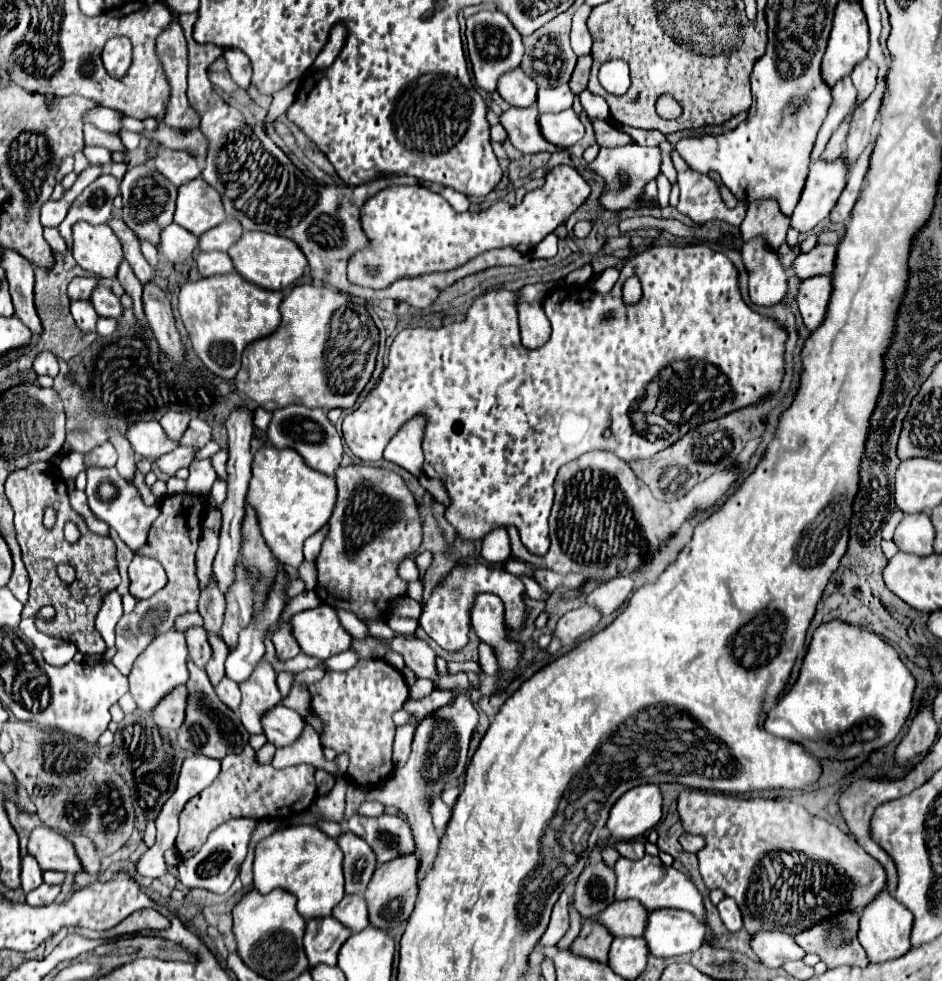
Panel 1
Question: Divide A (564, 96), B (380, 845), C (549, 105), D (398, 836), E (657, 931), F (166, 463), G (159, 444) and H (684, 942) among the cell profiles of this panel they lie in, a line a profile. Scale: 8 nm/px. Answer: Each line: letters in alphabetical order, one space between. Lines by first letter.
A C
B D
E H
F
G

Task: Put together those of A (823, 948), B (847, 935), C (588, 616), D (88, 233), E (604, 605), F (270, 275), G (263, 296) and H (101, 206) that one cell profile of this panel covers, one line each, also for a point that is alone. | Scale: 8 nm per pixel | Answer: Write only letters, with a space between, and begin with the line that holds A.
A B
C
D
E
F
G
H

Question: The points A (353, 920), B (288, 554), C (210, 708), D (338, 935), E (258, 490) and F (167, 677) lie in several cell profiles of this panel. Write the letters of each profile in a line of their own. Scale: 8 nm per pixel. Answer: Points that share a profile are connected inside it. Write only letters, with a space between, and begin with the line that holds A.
A
B E
C
D
F

